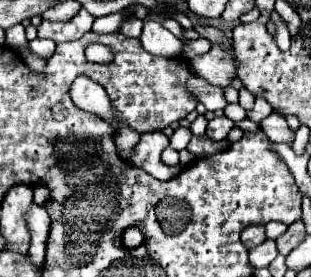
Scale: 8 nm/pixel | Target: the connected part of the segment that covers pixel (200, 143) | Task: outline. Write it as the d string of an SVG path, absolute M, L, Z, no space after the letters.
M193 136L187 150L191 154L195 154L197 158L201 156L211 156L211 154L217 154L217 152L223 152L229 148L229 142L223 140L223 142L215 142L215 140L209 140L207 136Z

